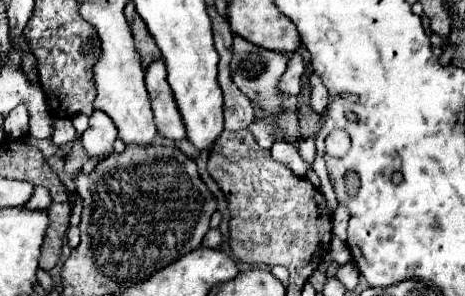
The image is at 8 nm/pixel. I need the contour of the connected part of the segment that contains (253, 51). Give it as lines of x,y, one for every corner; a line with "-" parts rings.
239,35
233,37
231,53
233,53
231,55
231,65
229,65
231,67
231,79
239,87
239,91
243,95
247,95
251,101
261,101
263,107
267,109
267,115
279,113
283,107
281,107
281,97
279,97
281,91
277,87
277,81
281,79
283,71
287,69
287,59
283,59
281,53
257,47
257,45
245,41

